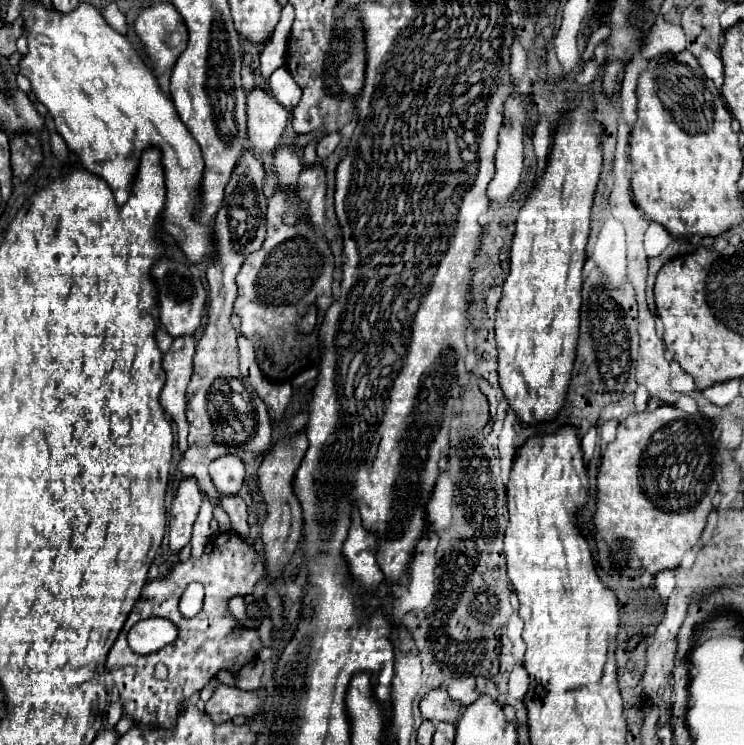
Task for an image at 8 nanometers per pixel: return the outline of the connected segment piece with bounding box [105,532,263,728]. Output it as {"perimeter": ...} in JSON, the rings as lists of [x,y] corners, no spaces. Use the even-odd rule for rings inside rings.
{"perimeter":[[[221,532],[219,536],[209,540],[201,558],[177,562],[165,576],[159,576],[145,584],[141,598],[131,610],[105,662],[105,672],[111,674],[113,684],[119,690],[119,700],[123,704],[125,716],[129,716],[135,724],[141,724],[141,728],[175,728],[183,702],[195,692],[203,690],[203,686],[221,668],[237,672],[237,664],[241,668],[249,660],[255,660],[257,650],[261,648],[259,634],[255,628],[245,628],[233,636],[231,628],[237,624],[237,620],[229,612],[227,602],[237,594],[251,594],[255,582],[261,576],[263,562],[255,554],[253,546],[247,546],[235,532]],[[191,582],[201,582],[205,586],[205,602],[203,610],[195,618],[183,618],[177,604]],[[155,616],[167,618],[179,628],[177,640],[147,656],[135,654],[127,646],[127,632],[139,620]]]}

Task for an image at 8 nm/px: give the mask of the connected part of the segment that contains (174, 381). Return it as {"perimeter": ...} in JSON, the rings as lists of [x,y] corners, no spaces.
{"perimeter":[[[193,336],[177,338],[171,350],[163,356],[163,370],[167,372],[165,388],[161,390],[161,406],[169,416],[173,416],[177,429],[177,446],[181,453],[188,448],[189,423],[185,420],[187,408],[187,386],[193,376]]]}

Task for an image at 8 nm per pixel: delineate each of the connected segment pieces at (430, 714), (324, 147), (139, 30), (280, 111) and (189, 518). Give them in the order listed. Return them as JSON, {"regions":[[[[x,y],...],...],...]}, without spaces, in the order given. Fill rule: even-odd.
{"regions":[[[[433,688],[431,692],[427,692],[419,706],[423,718],[431,722],[457,722],[461,714],[459,712],[461,704],[451,700],[443,688]]],[[[331,132],[331,134],[325,134],[323,138],[319,138],[317,140],[317,156],[319,156],[319,160],[325,160],[337,148],[339,140],[341,138],[339,138],[337,132]]],[[[157,2],[147,6],[135,20],[133,24],[135,28],[135,36],[139,38],[139,42],[143,44],[149,60],[153,62],[153,70],[157,74],[165,74],[173,70],[173,64],[177,62],[177,58],[181,56],[181,52],[187,48],[187,40],[189,40],[189,32],[187,26],[181,18],[181,14],[177,12],[177,8],[171,2]]],[[[255,88],[247,96],[247,128],[249,140],[255,152],[269,156],[281,142],[285,126],[289,122],[289,110],[281,106],[263,88]]],[[[187,478],[180,482],[175,500],[171,504],[169,516],[169,550],[179,552],[185,544],[191,540],[193,522],[199,514],[199,506],[203,502],[203,496],[197,488],[194,478]]]]}

